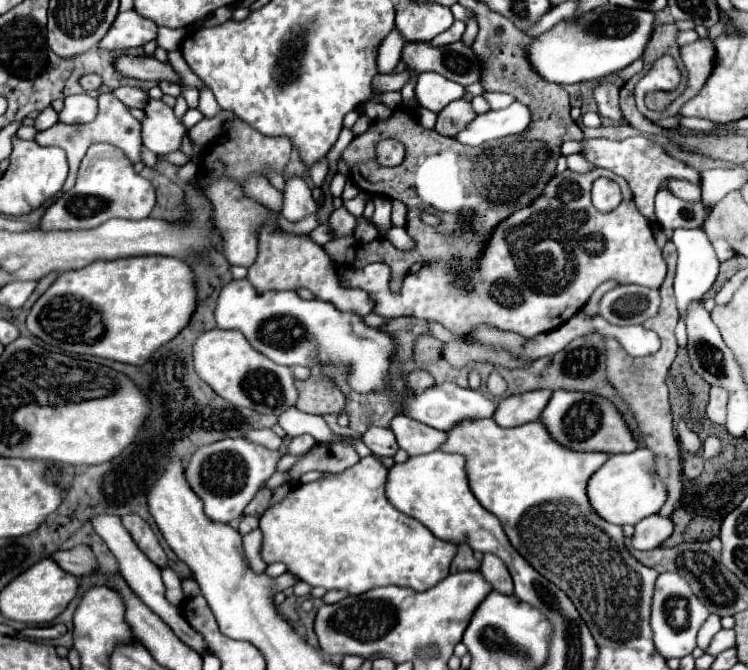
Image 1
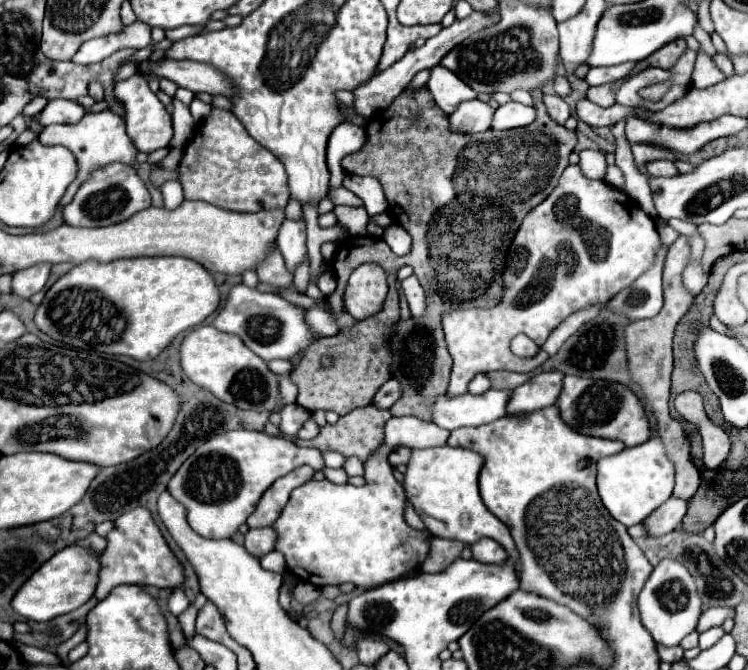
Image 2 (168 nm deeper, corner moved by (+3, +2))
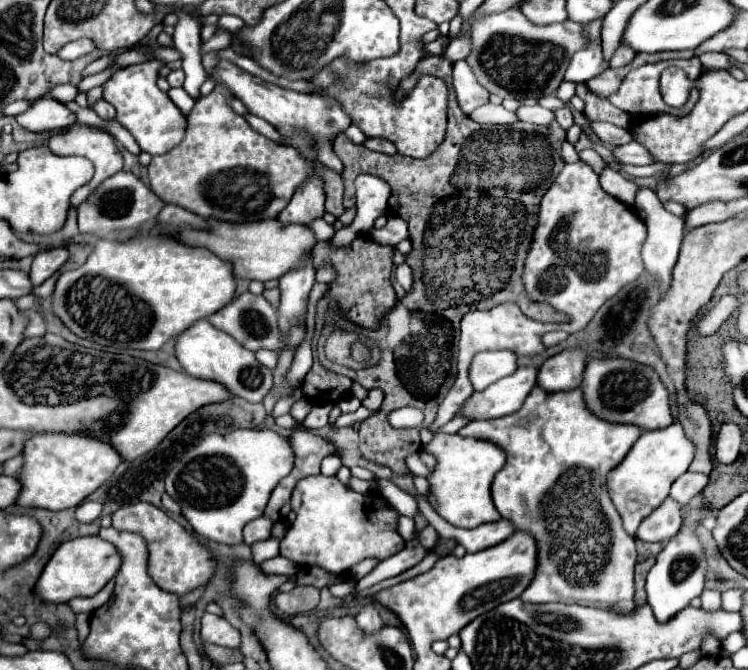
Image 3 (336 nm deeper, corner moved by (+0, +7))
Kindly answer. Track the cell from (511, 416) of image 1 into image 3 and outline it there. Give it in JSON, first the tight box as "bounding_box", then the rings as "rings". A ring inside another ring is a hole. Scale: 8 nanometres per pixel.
{"bounding_box":[536,350,586,392],"rings":[[[564,350],[558,356],[548,358],[536,378],[536,386],[544,392],[568,392],[578,388],[586,364],[586,352]]]}

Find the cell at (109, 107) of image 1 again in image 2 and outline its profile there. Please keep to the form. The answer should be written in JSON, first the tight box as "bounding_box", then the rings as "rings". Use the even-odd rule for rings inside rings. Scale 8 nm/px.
{"bounding_box":[39,111,137,209],"rings":[[[101,111],[101,113],[87,113],[79,123],[75,125],[55,124],[49,125],[43,129],[43,133],[39,135],[39,141],[43,145],[63,145],[67,147],[69,151],[73,151],[73,155],[77,157],[79,161],[79,177],[71,183],[71,187],[67,189],[67,193],[63,195],[61,203],[59,203],[59,209],[63,209],[67,203],[71,203],[73,195],[77,193],[77,189],[99,169],[99,167],[105,167],[109,163],[125,163],[125,165],[131,165],[135,163],[135,155],[137,155],[137,149],[135,145],[131,145],[131,139],[127,137],[125,133],[125,125],[123,125],[123,119],[111,111]]]}

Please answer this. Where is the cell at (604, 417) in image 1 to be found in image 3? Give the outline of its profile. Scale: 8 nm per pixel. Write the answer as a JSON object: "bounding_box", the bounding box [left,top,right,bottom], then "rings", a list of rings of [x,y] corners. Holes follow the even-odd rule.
{"bounding_box":[580,360,674,430],"rings":[[[590,360],[586,364],[580,390],[584,394],[586,408],[602,420],[634,424],[642,430],[660,430],[674,422],[668,392],[656,372],[648,366],[634,364],[630,360]]]}

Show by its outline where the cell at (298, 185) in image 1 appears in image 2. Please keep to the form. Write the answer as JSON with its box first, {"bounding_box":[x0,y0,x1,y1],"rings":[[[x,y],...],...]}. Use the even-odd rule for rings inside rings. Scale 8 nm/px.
{"bounding_box":[277,221,307,273],"rings":[[[283,221],[277,237],[277,247],[285,259],[285,267],[289,273],[307,259],[307,245],[305,245],[305,221]]]}

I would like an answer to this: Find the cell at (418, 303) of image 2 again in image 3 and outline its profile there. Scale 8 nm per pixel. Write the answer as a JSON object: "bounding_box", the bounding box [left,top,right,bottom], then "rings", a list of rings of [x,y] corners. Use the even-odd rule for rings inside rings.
{"bounding_box":[396,262,412,292],"rings":[[[406,262],[396,268],[396,280],[398,280],[398,284],[400,284],[406,292],[412,290],[412,270],[410,270],[410,266],[408,266]]]}

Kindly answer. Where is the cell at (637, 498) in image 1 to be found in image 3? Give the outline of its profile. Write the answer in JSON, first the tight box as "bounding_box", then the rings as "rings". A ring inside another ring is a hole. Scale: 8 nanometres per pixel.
{"bounding_box":[606,424,694,536],"rings":[[[670,424],[668,428],[644,432],[634,442],[630,452],[622,460],[622,464],[618,464],[618,468],[612,468],[608,472],[606,486],[608,486],[610,498],[612,498],[618,514],[622,516],[624,528],[630,536],[634,536],[640,522],[646,516],[650,516],[650,512],[654,512],[654,508],[658,508],[658,504],[662,504],[662,500],[666,500],[672,482],[688,470],[692,458],[694,458],[694,446],[684,436],[682,426]]]}

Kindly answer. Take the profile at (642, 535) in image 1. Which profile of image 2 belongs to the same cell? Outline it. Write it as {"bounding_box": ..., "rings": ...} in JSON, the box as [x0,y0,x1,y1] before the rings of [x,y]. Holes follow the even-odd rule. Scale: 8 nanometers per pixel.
{"bounding_box":[645,497,687,535],"rings":[[[669,497],[659,509],[655,509],[655,513],[651,513],[651,517],[647,517],[645,525],[647,529],[651,529],[651,535],[665,535],[671,529],[677,529],[683,521],[687,513],[687,499],[679,499],[679,497]]]}

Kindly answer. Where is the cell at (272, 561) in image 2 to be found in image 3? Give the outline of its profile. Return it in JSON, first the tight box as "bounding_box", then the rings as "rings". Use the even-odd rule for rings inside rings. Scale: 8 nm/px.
{"bounding_box":[250,538,280,564],"rings":[[[268,538],[268,540],[260,540],[260,542],[254,542],[250,548],[252,548],[252,560],[256,564],[262,564],[264,560],[270,560],[270,558],[276,558],[280,552],[278,552],[278,546],[280,542],[274,540],[274,538]]]}

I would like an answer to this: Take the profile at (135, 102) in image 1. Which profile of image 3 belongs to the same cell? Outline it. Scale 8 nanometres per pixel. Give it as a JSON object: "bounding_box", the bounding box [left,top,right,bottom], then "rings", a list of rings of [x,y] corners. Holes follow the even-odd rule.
{"bounding_box":[50,84,78,102],"rings":[[[60,84],[50,90],[50,96],[60,102],[72,102],[76,98],[76,94],[78,94],[78,88],[72,84]]]}

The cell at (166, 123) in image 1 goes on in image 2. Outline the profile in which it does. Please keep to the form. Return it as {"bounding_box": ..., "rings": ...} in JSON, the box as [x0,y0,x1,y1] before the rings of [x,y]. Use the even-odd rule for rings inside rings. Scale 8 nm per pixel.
{"bounding_box":[113,71,173,153],"rings":[[[137,71],[133,77],[125,79],[125,81],[117,81],[115,89],[113,89],[113,97],[115,101],[119,101],[125,109],[125,127],[127,127],[127,135],[129,139],[135,143],[135,147],[143,153],[151,153],[157,151],[161,147],[167,147],[171,137],[173,137],[173,125],[171,125],[171,115],[167,111],[167,107],[157,99],[157,95],[153,91],[149,91],[149,85],[145,81],[145,75],[141,71]]]}

